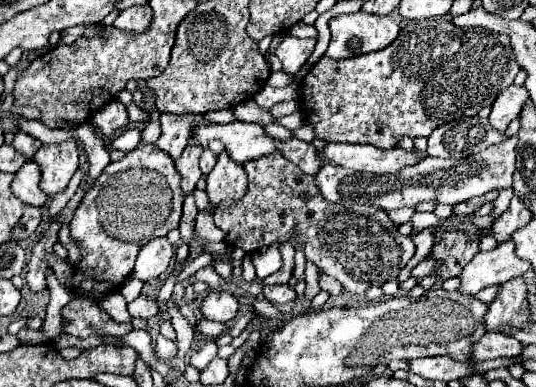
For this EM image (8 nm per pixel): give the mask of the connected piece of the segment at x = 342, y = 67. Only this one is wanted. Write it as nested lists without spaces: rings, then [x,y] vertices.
[[[427,18],[409,22],[395,42],[383,50],[347,60],[323,56],[299,82],[299,106],[319,140],[371,144],[391,150],[403,136],[427,138],[437,126],[457,116],[475,116],[483,106],[493,104],[497,94],[513,82],[517,72],[519,64],[505,34],[481,28],[457,28],[447,18]]]

